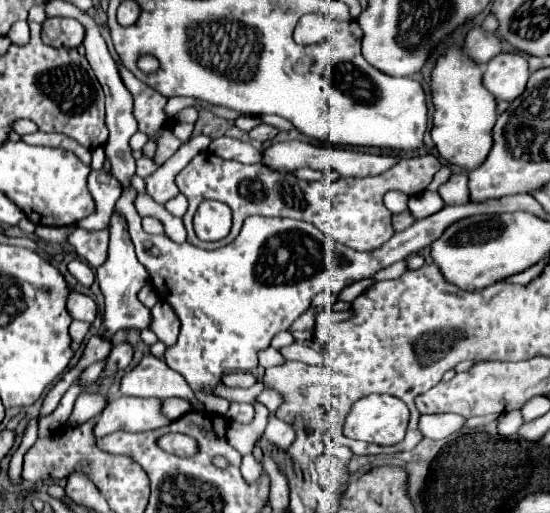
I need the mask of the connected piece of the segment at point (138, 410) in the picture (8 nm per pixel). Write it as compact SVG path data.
M118 396L108 402L104 408L94 434L98 438L126 430L126 432L146 432L156 430L172 420L162 416L162 400L154 398L136 398L136 396Z

